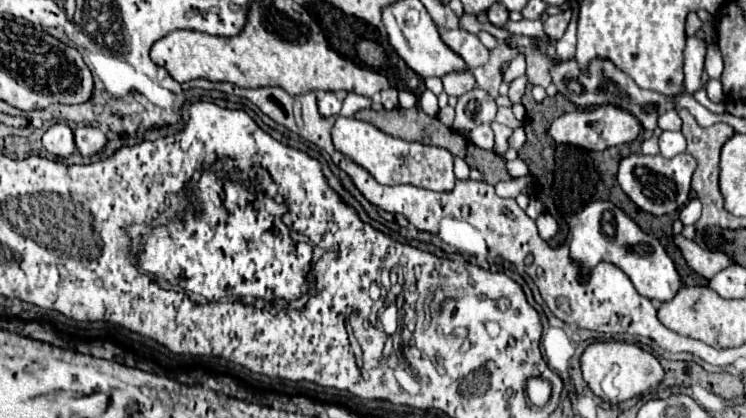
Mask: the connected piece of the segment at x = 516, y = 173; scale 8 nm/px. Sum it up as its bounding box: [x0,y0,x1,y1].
[506,159,528,179]

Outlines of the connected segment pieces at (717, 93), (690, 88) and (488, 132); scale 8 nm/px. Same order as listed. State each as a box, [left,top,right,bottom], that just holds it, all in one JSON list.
[[706,79,724,103],[684,37,706,95],[470,125,494,149]]

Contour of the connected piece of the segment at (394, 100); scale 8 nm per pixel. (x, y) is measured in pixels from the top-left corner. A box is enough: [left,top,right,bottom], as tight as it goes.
[380,87,398,109]

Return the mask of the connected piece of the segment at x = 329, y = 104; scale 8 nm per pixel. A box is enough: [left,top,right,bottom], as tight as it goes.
[318,93,342,117]

